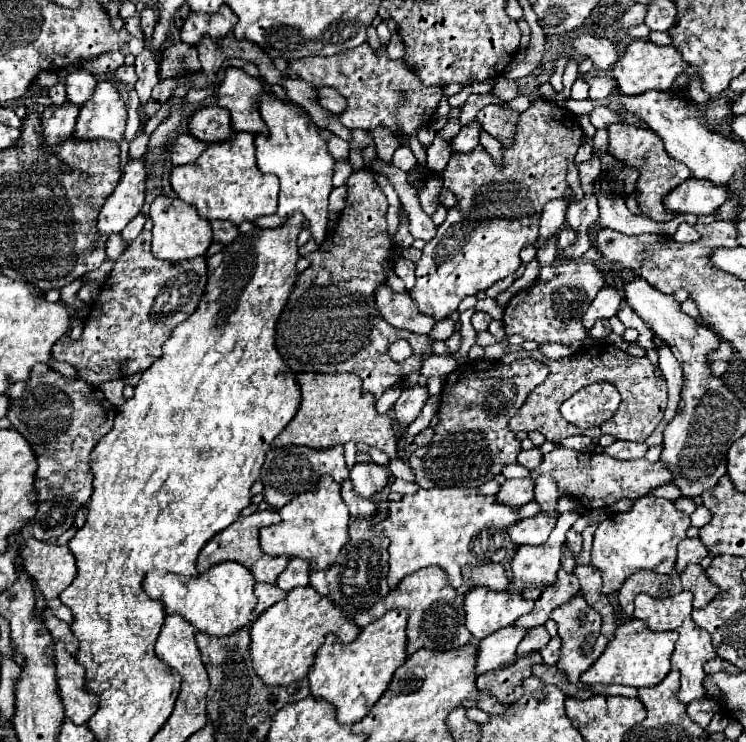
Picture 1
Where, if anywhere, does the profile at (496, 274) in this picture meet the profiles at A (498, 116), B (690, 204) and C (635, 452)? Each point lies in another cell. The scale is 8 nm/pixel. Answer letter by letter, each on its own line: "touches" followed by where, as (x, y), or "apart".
A: touches (513, 131)
B: apart
C: apart

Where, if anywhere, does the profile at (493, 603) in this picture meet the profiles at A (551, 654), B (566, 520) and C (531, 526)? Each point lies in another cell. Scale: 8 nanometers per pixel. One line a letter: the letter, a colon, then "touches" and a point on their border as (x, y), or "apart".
A: apart
B: touches (512, 594)
C: apart

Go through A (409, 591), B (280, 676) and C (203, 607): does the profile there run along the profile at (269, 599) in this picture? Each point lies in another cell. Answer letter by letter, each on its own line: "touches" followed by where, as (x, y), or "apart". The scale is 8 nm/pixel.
A: apart
B: touches (273, 605)
C: touches (255, 596)

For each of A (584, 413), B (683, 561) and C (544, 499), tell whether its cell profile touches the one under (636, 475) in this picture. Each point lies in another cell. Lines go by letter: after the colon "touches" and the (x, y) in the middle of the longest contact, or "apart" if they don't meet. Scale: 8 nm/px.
A: apart
B: apart
C: touches (550, 477)

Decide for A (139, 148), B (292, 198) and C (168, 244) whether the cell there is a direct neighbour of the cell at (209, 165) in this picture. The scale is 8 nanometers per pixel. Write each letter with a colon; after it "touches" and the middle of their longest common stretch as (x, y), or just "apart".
A: apart
B: touches (266, 173)
C: touches (195, 209)

